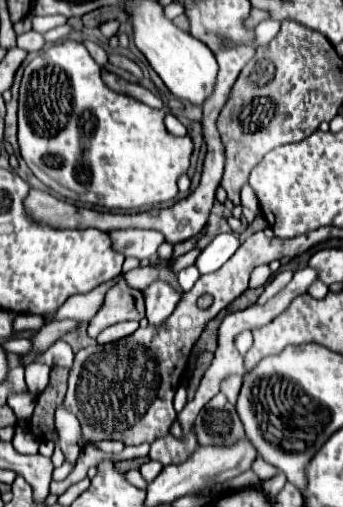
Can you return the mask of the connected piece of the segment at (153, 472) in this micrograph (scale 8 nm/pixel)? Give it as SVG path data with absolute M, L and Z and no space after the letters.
M150 460L150 462L146 462L146 464L142 464L140 466L140 472L142 472L142 476L148 480L148 482L152 482L158 474L160 474L160 470L162 470L164 466L160 464L160 462L156 462L156 460Z

